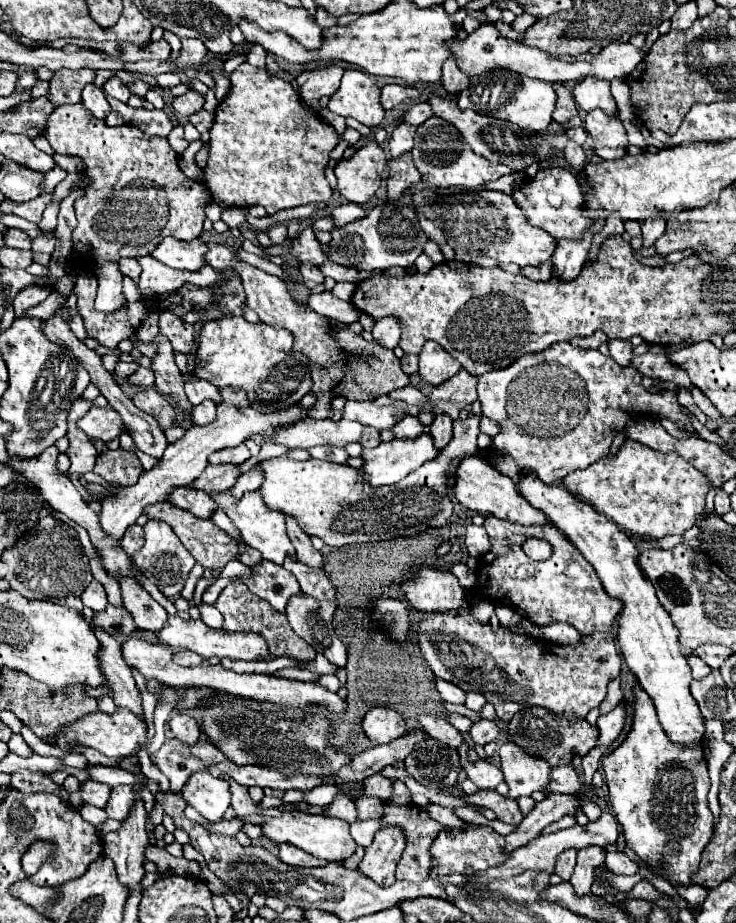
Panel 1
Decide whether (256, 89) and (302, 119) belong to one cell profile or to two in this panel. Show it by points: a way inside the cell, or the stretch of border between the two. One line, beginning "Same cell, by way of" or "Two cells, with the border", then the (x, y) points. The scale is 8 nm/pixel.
Same cell, by way of (275, 97)

